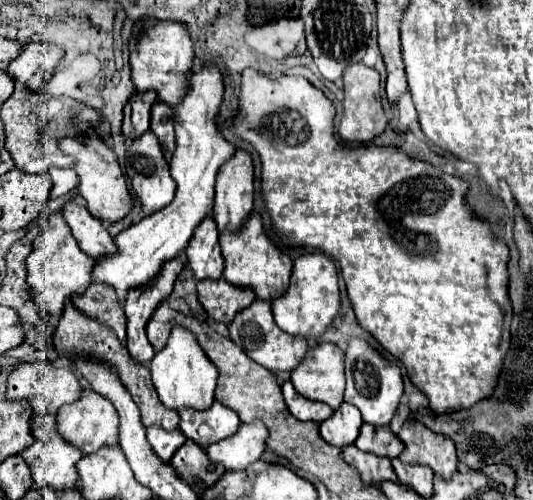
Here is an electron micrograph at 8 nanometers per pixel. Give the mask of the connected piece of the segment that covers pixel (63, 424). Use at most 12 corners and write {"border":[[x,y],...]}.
{"border":[[95,391],[59,409],[57,431],[91,455],[119,443],[119,415]]}

